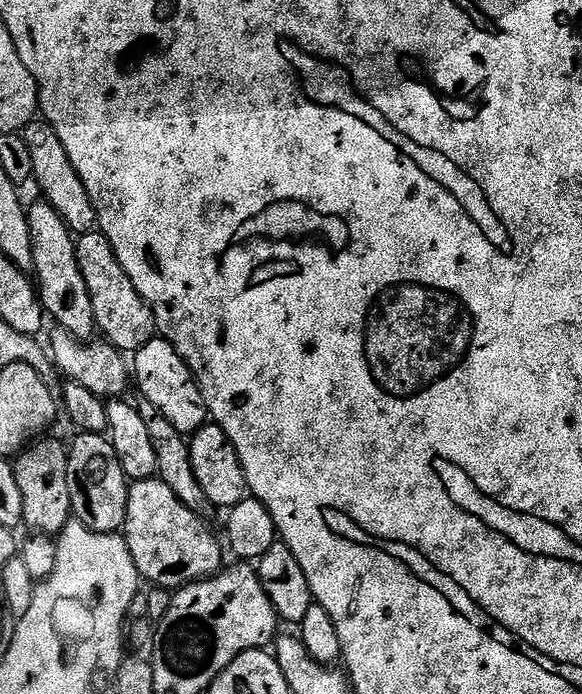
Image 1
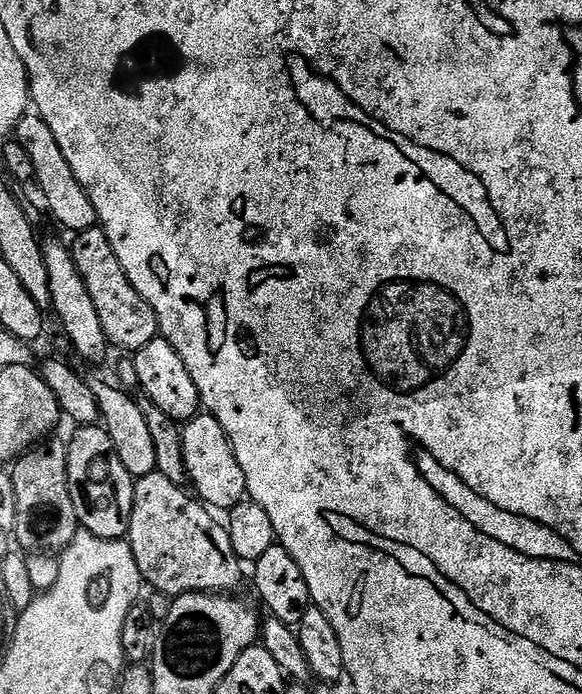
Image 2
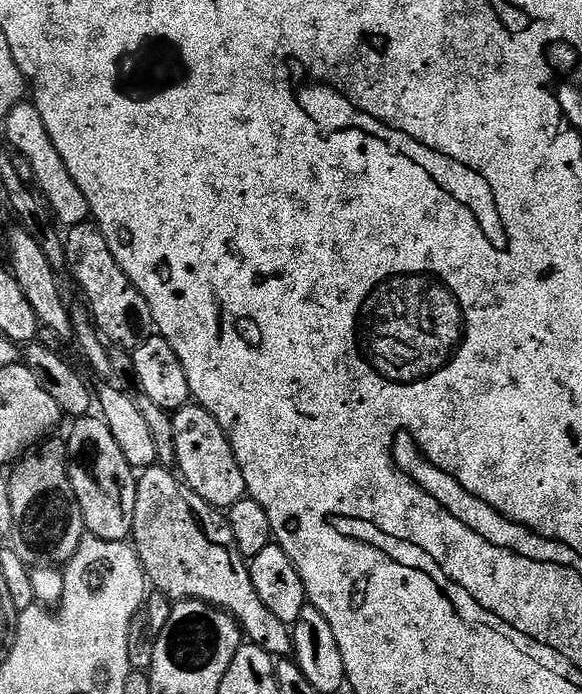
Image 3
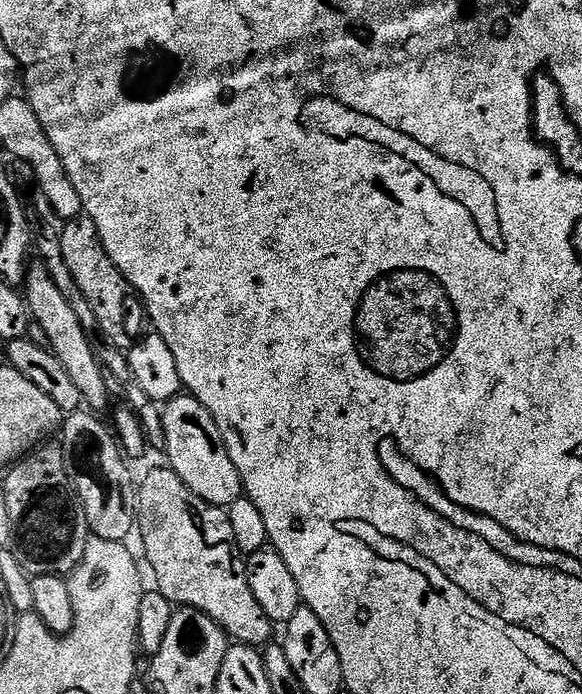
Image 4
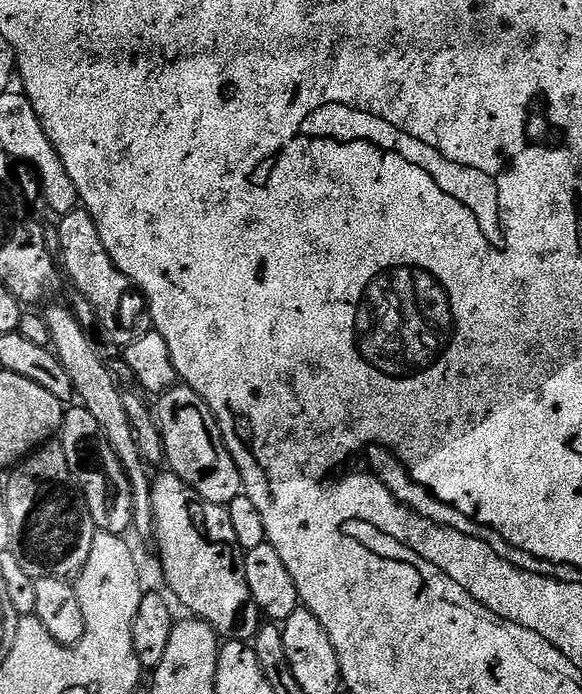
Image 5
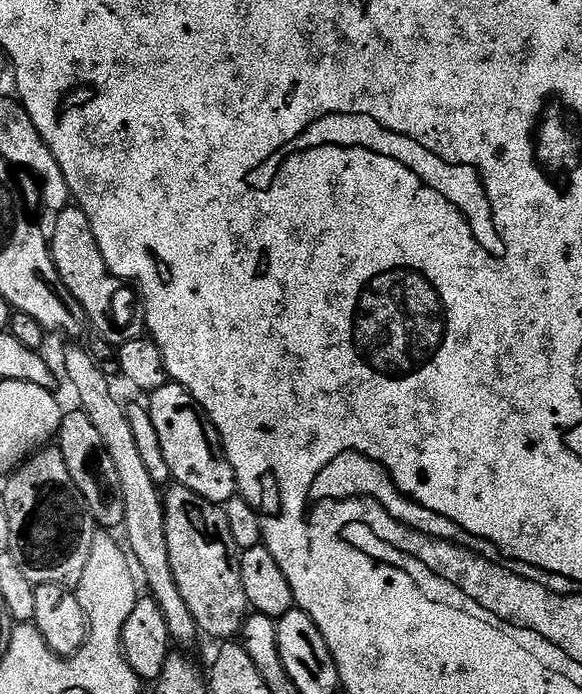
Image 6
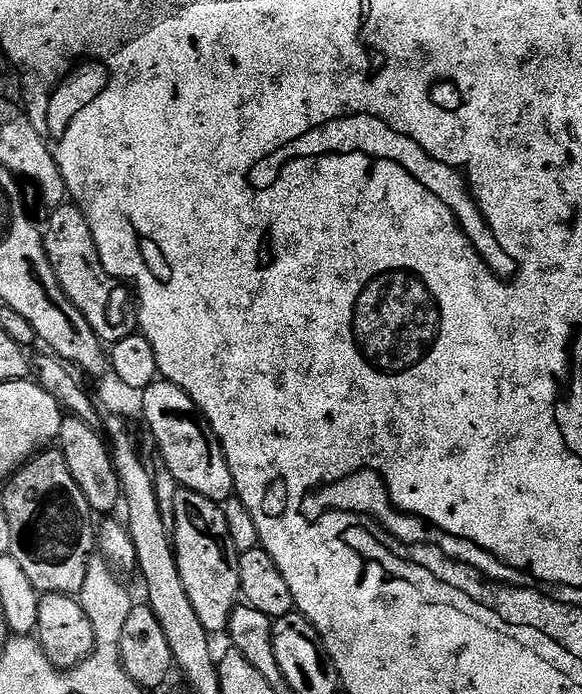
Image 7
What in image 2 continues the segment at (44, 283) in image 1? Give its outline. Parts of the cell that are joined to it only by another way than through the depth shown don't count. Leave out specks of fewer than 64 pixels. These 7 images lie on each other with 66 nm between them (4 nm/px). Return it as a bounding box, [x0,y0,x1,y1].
[42,240,110,364]

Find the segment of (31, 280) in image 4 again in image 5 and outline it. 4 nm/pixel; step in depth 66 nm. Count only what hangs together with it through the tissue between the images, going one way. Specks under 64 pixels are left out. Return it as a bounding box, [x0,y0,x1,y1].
[42,308,156,537]

